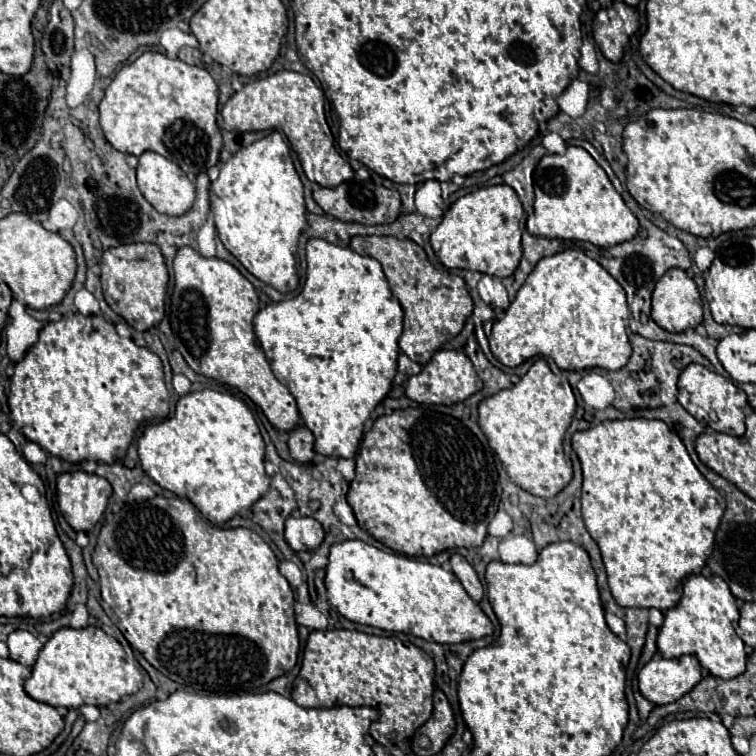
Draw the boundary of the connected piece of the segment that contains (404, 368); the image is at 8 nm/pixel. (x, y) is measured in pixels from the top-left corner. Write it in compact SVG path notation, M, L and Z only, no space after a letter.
M400 354L400 356L398 356L398 372L396 372L394 382L396 382L396 384L404 384L410 376L414 376L414 374L420 372L420 370L422 370L420 364L416 364L416 362L412 362L408 356Z

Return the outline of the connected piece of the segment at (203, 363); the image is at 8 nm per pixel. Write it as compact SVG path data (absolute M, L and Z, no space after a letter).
M190 246L178 248L174 256L174 290L170 298L170 326L174 332L174 346L184 356L188 366L202 376L214 378L222 384L228 384L242 394L246 394L254 404L262 408L270 424L278 430L290 432L298 420L298 406L290 390L276 380L276 376L270 370L270 364L260 348L260 342L254 334L252 320L258 312L258 292L256 288L226 260L220 258L204 258Z

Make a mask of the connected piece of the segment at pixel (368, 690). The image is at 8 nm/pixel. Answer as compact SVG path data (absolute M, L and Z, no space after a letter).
M322 630L310 632L300 674L292 684L292 700L302 708L330 708L330 706L372 706L378 710L378 720L372 722L370 734L382 746L392 746L412 738L412 734L432 714L434 685L434 660L418 646L404 642L396 636L370 636L356 630Z

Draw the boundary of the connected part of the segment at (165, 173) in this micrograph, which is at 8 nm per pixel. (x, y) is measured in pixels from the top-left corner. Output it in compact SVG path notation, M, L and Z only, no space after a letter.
M144 152L138 158L138 166L136 166L136 176L138 176L138 188L142 192L142 196L160 212L166 216L182 216L186 214L196 198L196 188L194 184L188 180L188 176L184 174L184 170L174 164L172 160L156 154L156 152Z

